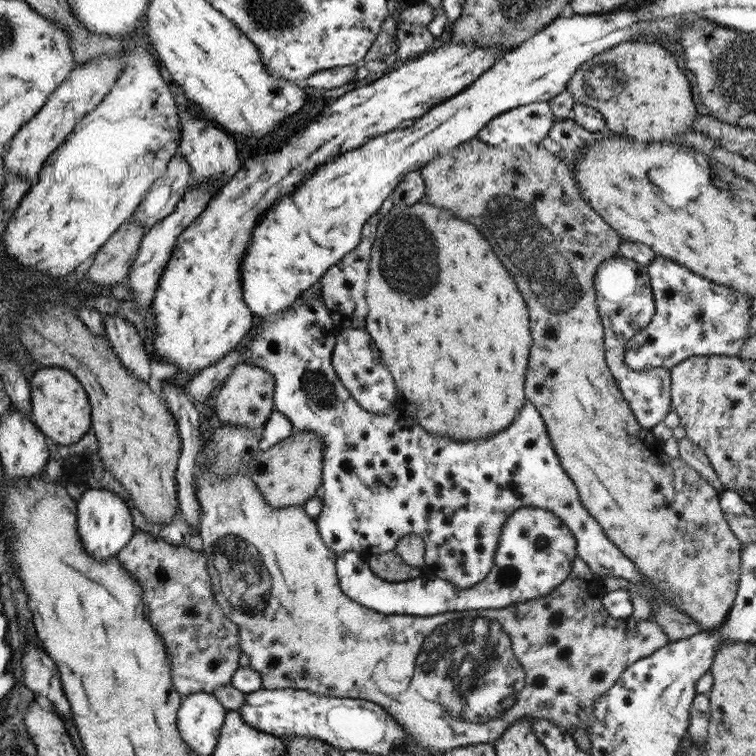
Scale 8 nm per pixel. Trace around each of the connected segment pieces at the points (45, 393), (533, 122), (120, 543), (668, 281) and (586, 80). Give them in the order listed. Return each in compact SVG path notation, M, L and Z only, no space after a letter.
M47 367L32 376L29 380L32 422L51 445L77 442L91 426L90 404L81 384L67 370L58 367Z
M548 101L533 102L501 112L475 138L493 146L516 146L518 150L537 147L548 136L553 120Z
M87 488L75 500L75 518L77 522L77 536L83 546L83 550L97 562L105 562L109 558L116 556L116 552L121 550L127 541L131 538L133 532L133 518L131 511L127 508L125 501L121 500L117 494L103 490L103 488Z
M656 255L645 267L652 290L654 313L645 328L623 346L622 362L628 370L671 369L691 356L735 357L751 330L747 322L753 298L721 284L713 284L688 268Z
M629 39L615 47L595 54L591 59L581 63L573 75L567 79L567 92L577 104L585 104L597 110L604 118L605 132L614 132L623 138L636 141L671 140L675 136L688 134L691 123L698 115L689 90L689 82L675 63L675 59L665 48L649 39Z

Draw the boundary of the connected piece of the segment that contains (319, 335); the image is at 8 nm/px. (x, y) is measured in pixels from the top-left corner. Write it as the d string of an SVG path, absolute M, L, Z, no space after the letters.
M313 295L305 301L297 300L275 317L263 318L246 339L246 352L249 353L246 362L267 370L273 378L273 408L291 421L294 430L309 430L321 438L322 507L314 522L319 538L333 554L353 551L365 559L393 551L399 538L415 534L424 544L424 575L465 590L482 581L493 566L497 533L509 515L521 507L544 508L553 512L569 528L575 538L576 557L583 560L594 575L623 578L630 584L649 589L651 615L653 609L663 601L675 607L605 537L597 521L581 505L575 485L560 466L544 422L533 404L526 400L513 422L489 438L457 442L439 434L431 436L400 407L391 408L385 414L371 413L359 406L341 384L330 364L335 333L336 328L329 319L329 311L325 309L320 295Z

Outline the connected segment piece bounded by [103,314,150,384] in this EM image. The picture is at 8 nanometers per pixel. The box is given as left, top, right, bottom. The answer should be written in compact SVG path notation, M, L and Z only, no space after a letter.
M106 314L103 322L104 338L119 363L143 384L149 382L150 360L144 352L135 328L115 314Z

